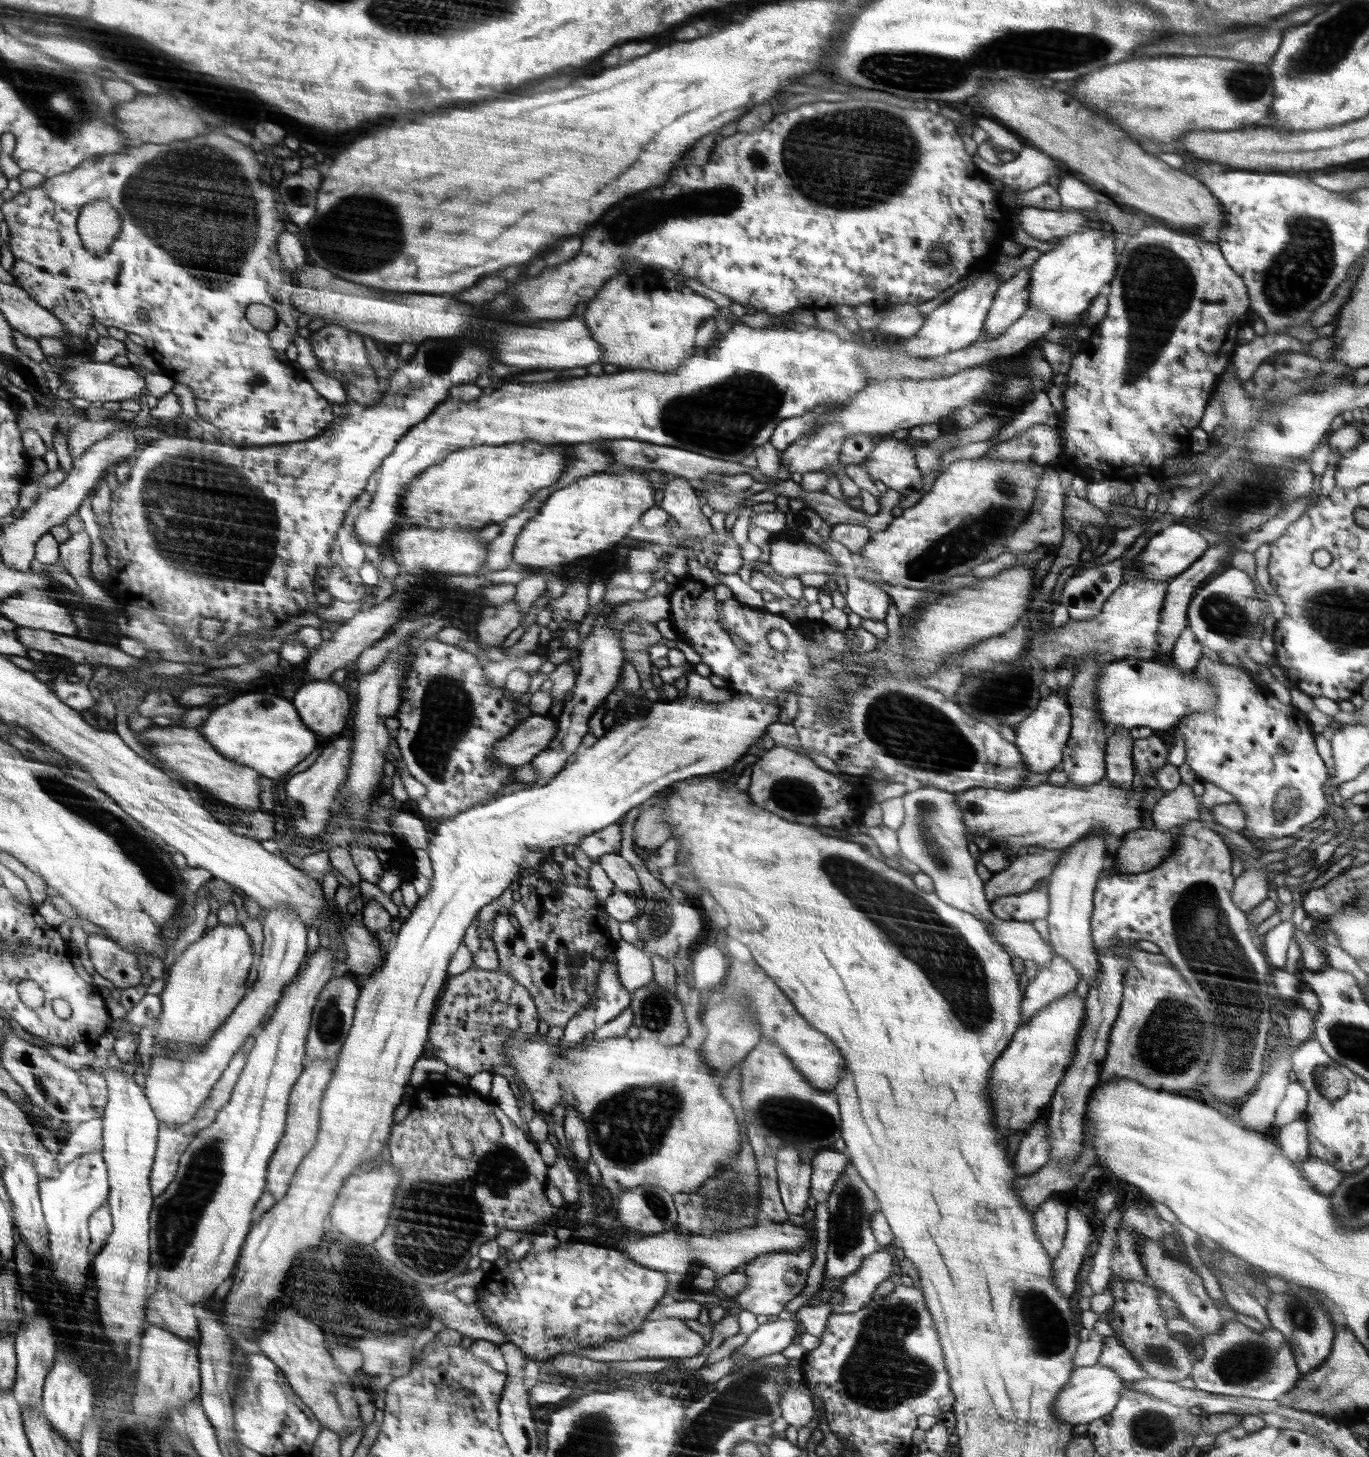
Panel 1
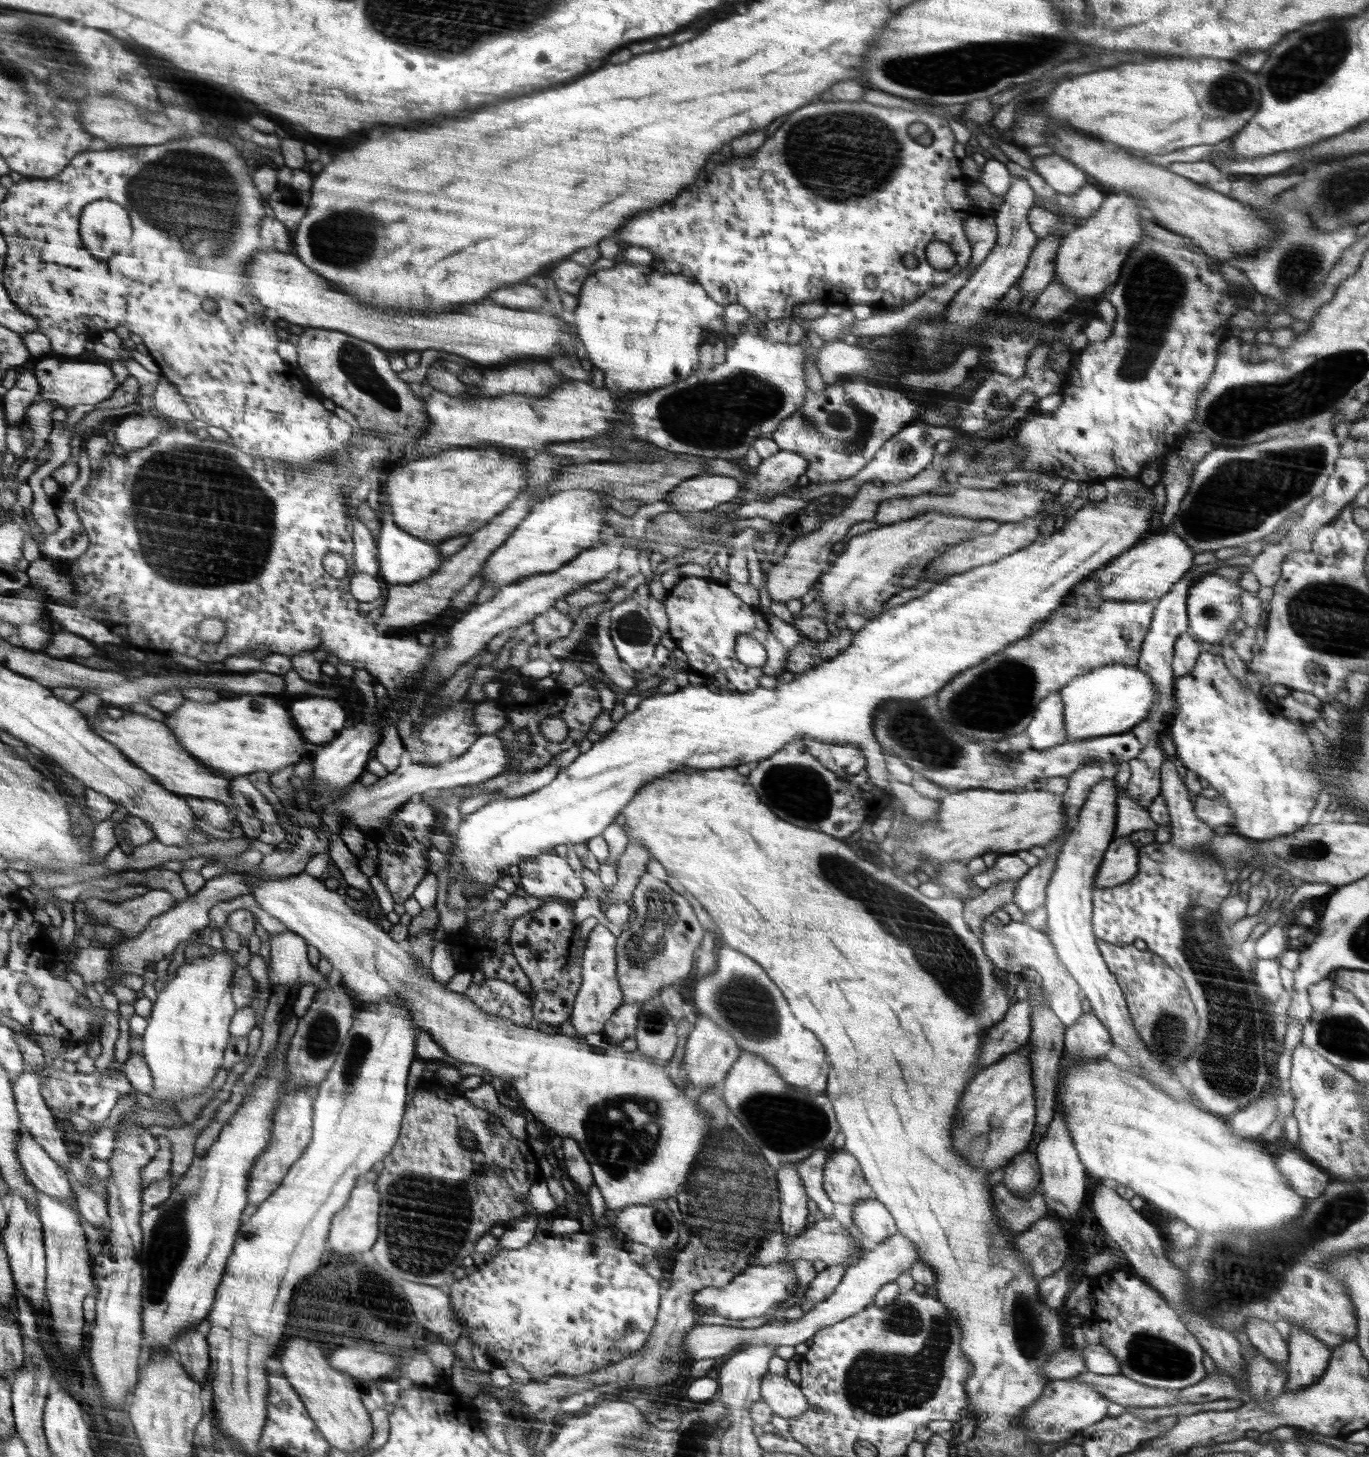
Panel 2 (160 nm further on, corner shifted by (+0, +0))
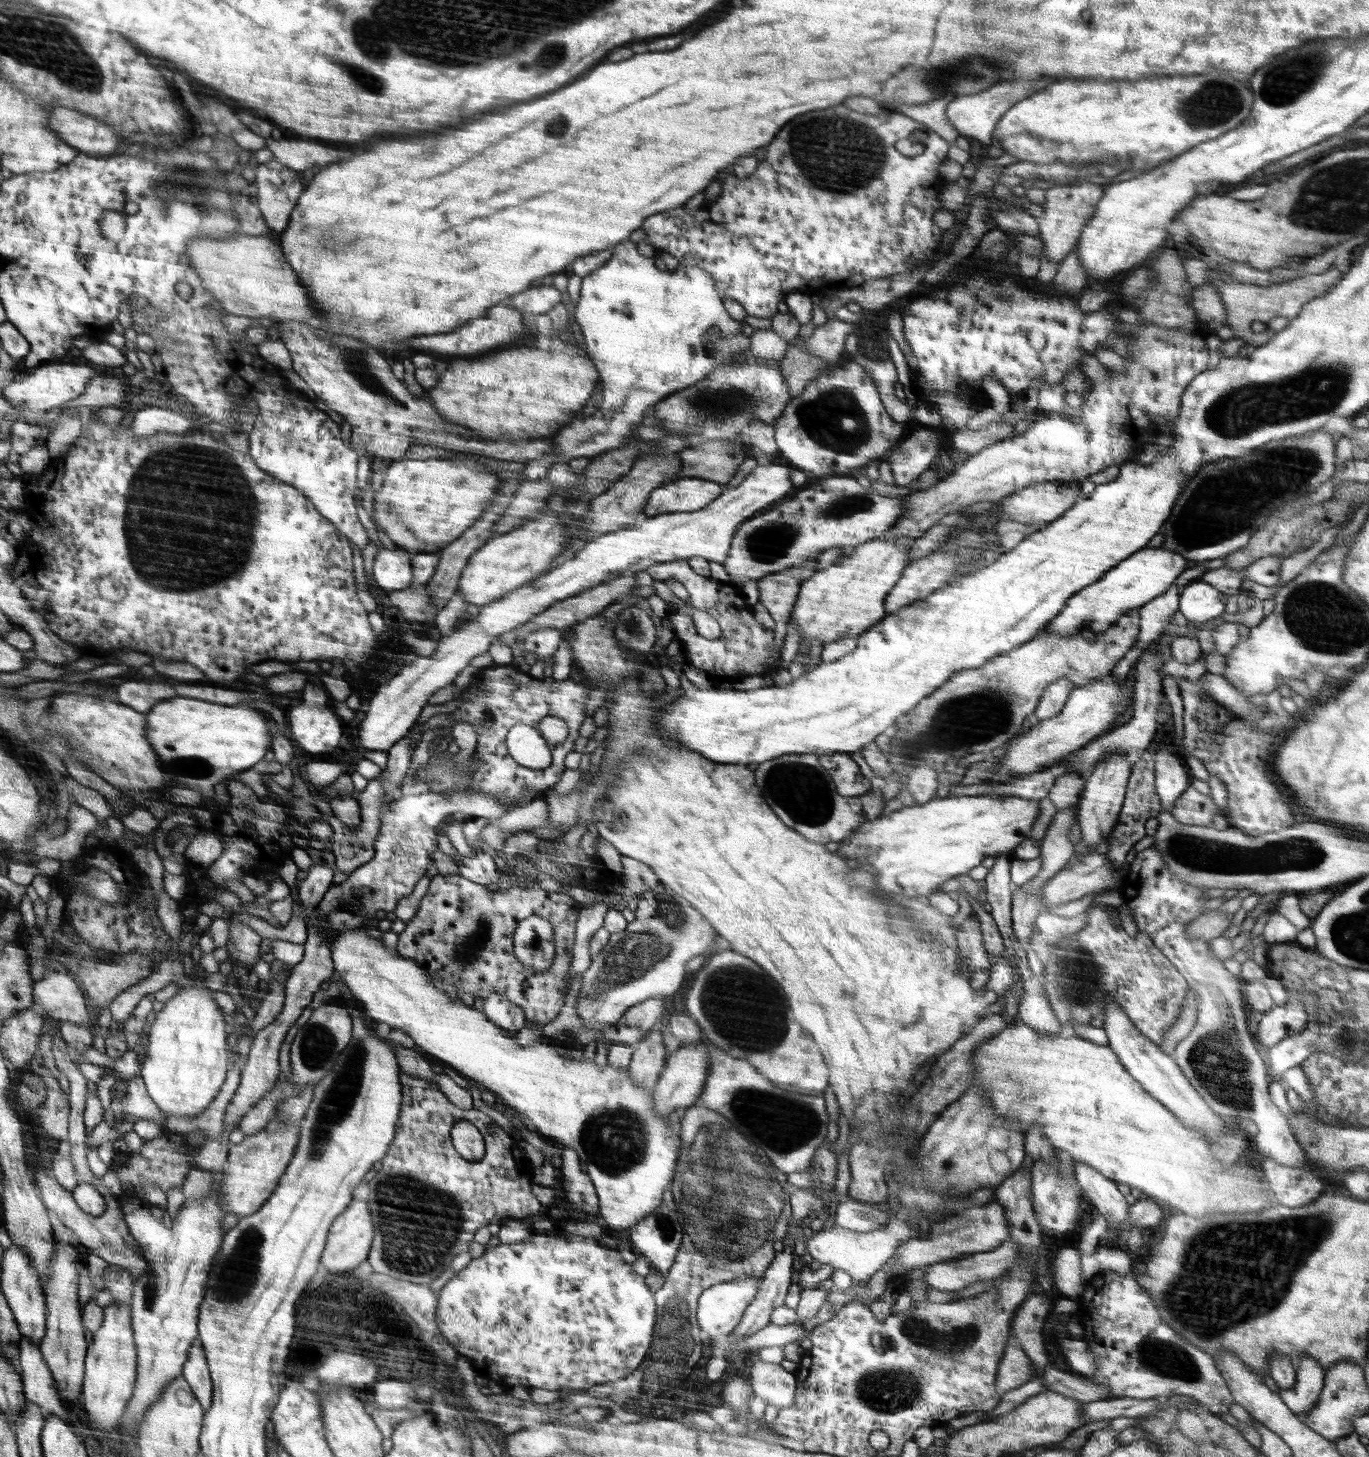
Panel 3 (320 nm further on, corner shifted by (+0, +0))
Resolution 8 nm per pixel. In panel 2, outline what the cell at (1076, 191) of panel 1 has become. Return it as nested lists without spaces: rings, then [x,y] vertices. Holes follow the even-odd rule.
[[[1056,155],[1032,159],[1034,172],[1039,174],[1053,189],[1065,195],[1074,194],[1090,178],[1082,168],[1074,166],[1070,160]]]

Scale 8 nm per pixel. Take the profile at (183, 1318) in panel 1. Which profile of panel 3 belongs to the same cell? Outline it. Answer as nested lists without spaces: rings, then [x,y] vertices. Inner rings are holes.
[[[194,1344],[190,1348],[187,1362],[182,1368],[182,1379],[188,1382],[194,1396],[201,1402],[202,1413],[208,1413],[213,1403],[213,1382],[203,1344]]]

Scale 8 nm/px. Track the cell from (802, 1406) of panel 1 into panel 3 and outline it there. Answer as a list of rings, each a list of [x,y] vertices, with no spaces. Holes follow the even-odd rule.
[[[759,1359],[749,1363],[748,1370],[752,1391],[758,1399],[778,1410],[797,1403],[796,1377],[781,1365]]]

